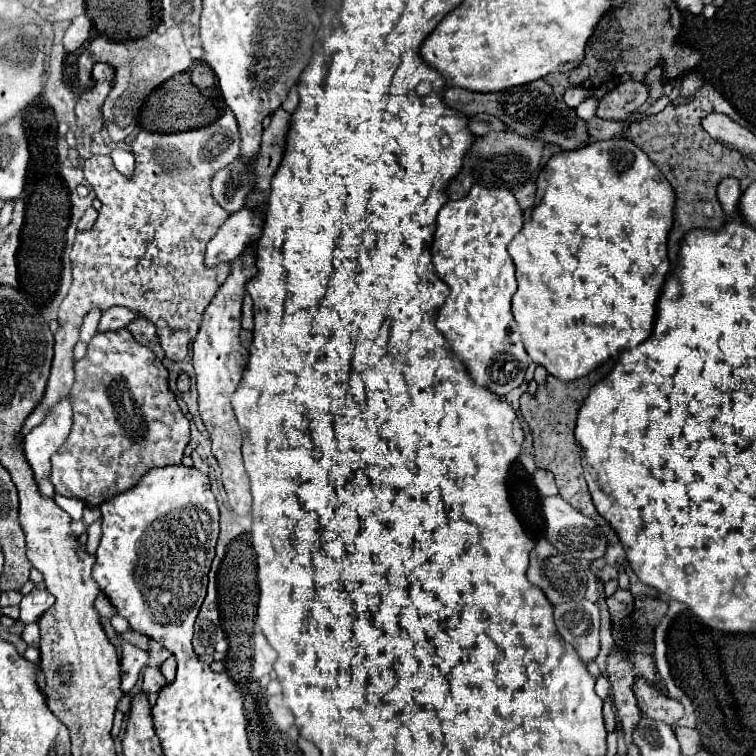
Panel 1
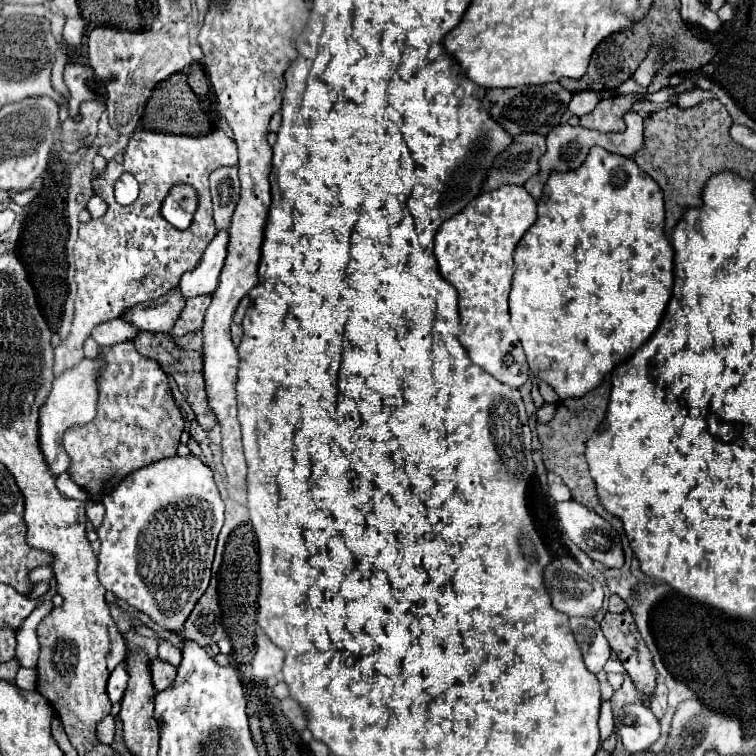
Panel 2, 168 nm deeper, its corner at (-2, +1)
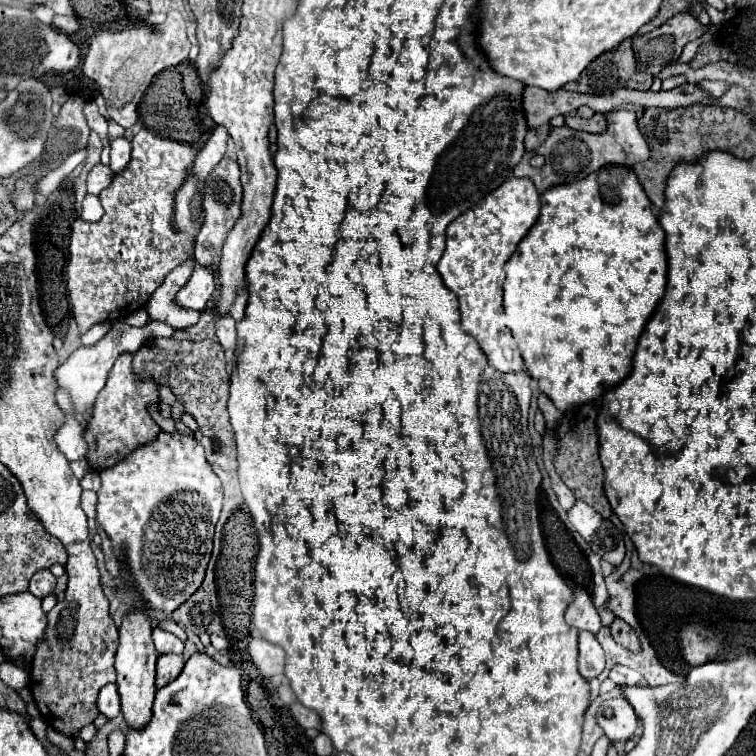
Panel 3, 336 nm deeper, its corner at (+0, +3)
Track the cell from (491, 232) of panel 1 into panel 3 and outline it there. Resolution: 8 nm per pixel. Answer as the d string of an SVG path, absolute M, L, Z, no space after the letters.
M508 178L496 190L486 194L466 212L462 212L446 230L446 250L438 262L438 272L444 284L458 296L462 330L470 332L480 344L490 366L500 372L522 372L522 354L506 334L504 308L502 308L502 284L504 264L518 248L518 242L532 228L540 212L538 192L528 178Z

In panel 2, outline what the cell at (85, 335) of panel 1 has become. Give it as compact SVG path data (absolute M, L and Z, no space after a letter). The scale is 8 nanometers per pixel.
M124 318L104 322L92 330L92 338L100 346L112 346L112 344L120 344L124 340L132 342L138 334L140 334L140 330L136 326L132 326L130 322L126 322Z

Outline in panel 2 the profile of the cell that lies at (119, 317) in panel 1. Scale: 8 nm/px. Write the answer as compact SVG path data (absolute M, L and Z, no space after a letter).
M174 288L168 296L160 296L160 300L152 300L148 304L136 304L136 308L130 308L124 312L124 318L138 326L140 330L148 332L170 332L184 310L184 296L178 288Z

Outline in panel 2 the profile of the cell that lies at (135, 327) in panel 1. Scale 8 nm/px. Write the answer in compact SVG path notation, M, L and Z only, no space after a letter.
M140 332L138 338L134 340L134 346L136 346L136 350L138 350L144 358L156 360L156 362L160 364L160 368L176 380L178 390L182 392L182 396L186 398L186 402L188 402L190 408L194 410L196 422L198 422L206 432L212 430L212 428L216 426L216 414L210 410L208 400L206 400L204 376L202 376L202 368L204 368L202 350L190 350L190 352L188 352L188 350L180 348L170 334L154 334L154 332Z

